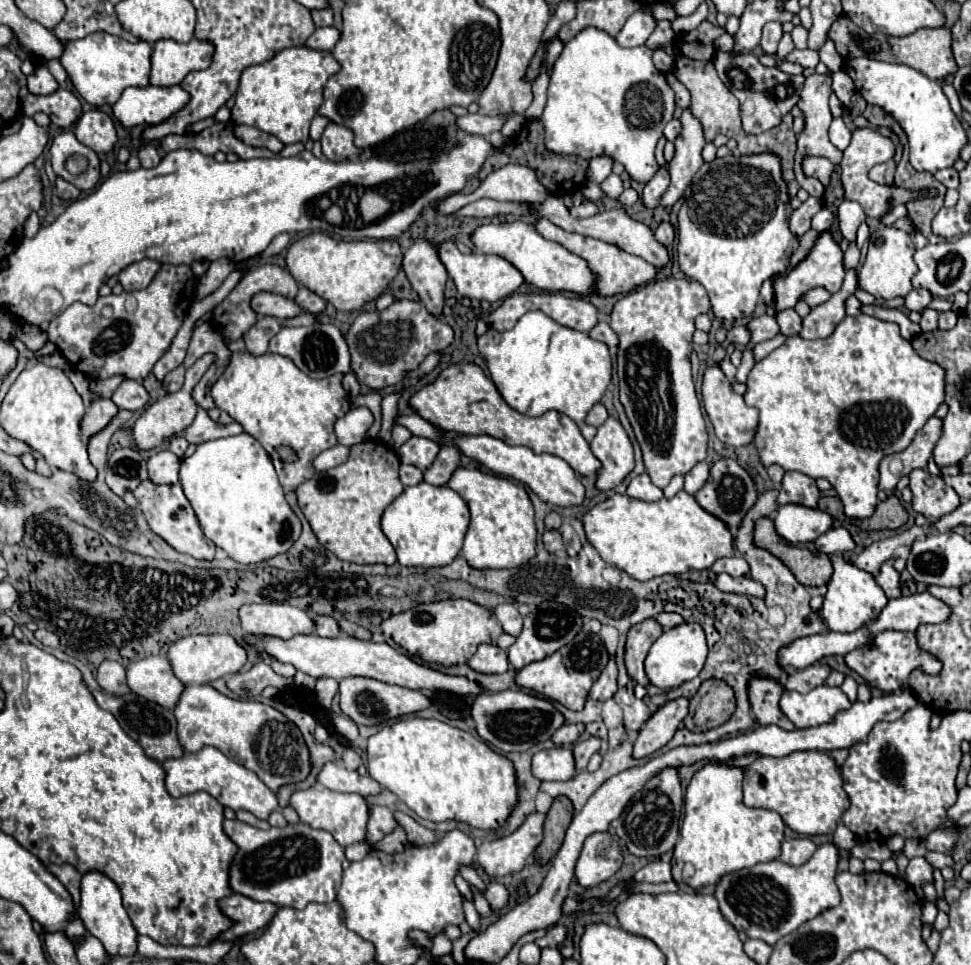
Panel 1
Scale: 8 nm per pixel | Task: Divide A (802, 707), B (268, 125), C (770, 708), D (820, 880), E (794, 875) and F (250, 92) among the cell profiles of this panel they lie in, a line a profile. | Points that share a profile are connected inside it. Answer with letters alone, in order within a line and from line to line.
A
B F
C
D E

